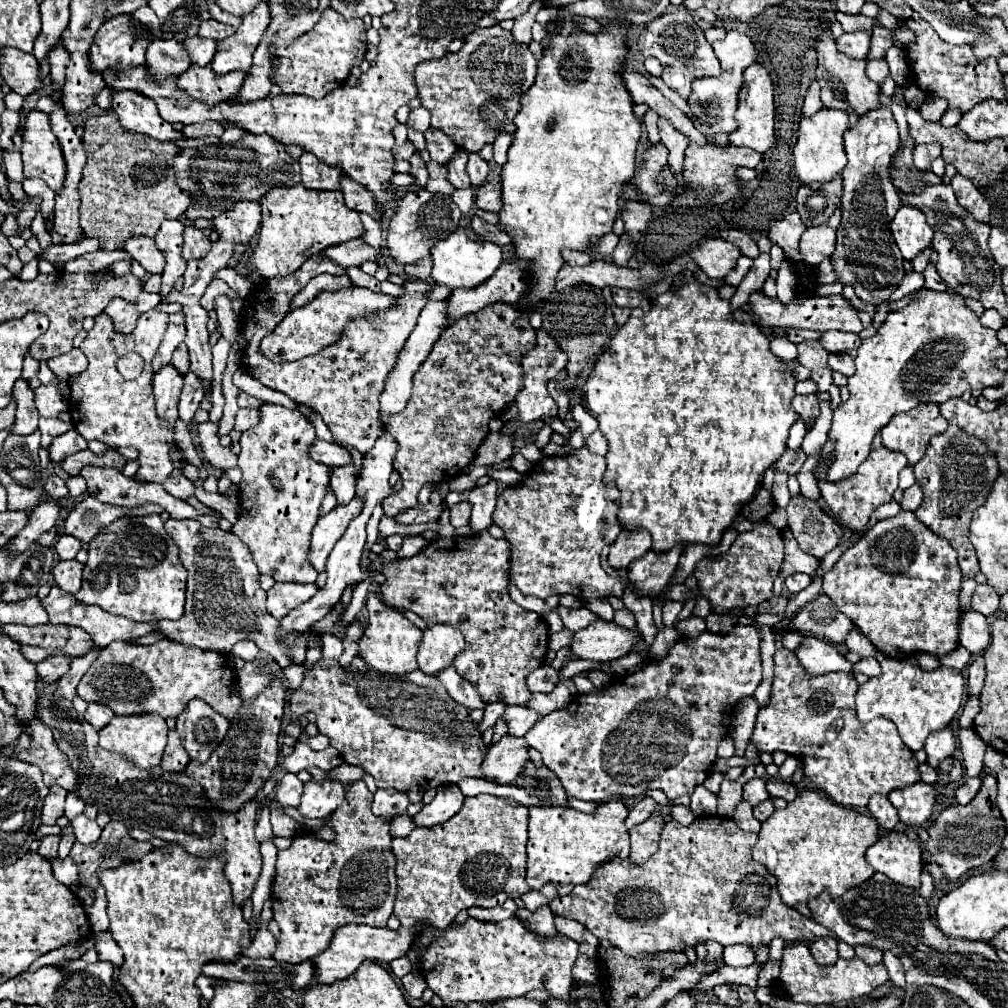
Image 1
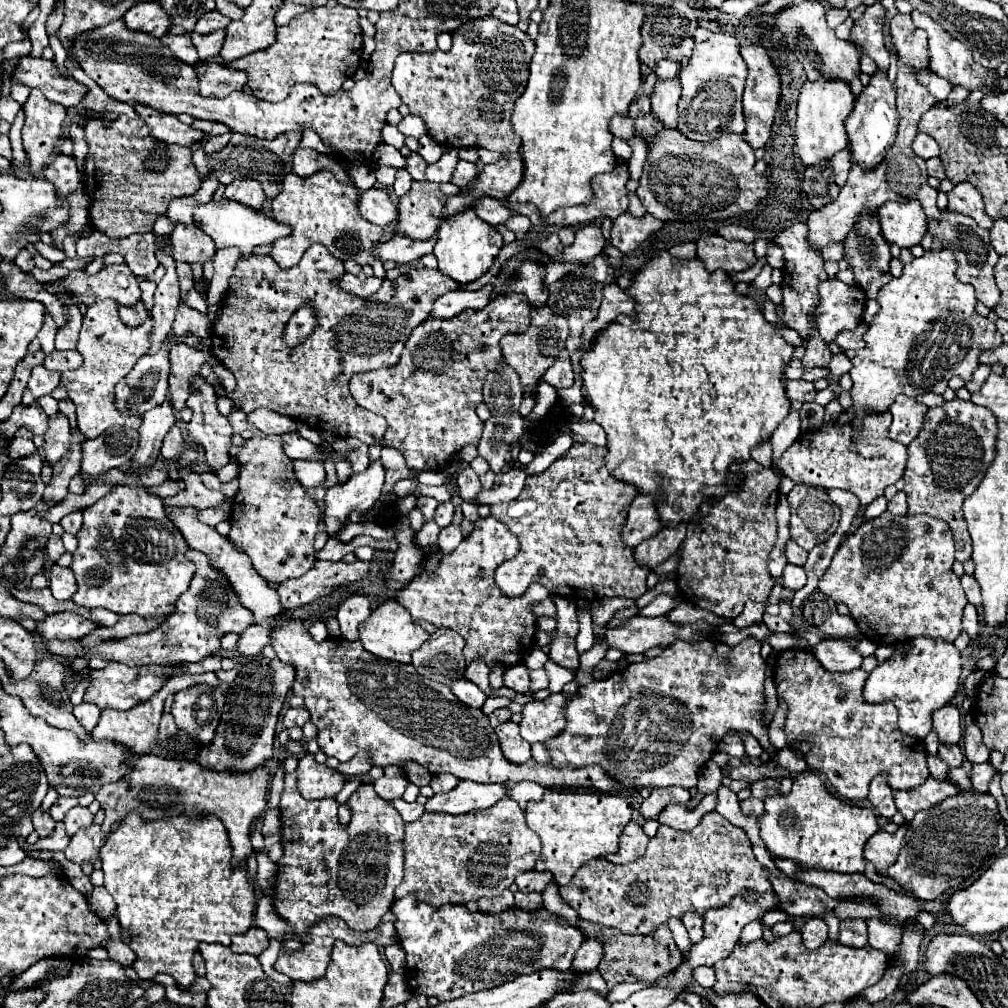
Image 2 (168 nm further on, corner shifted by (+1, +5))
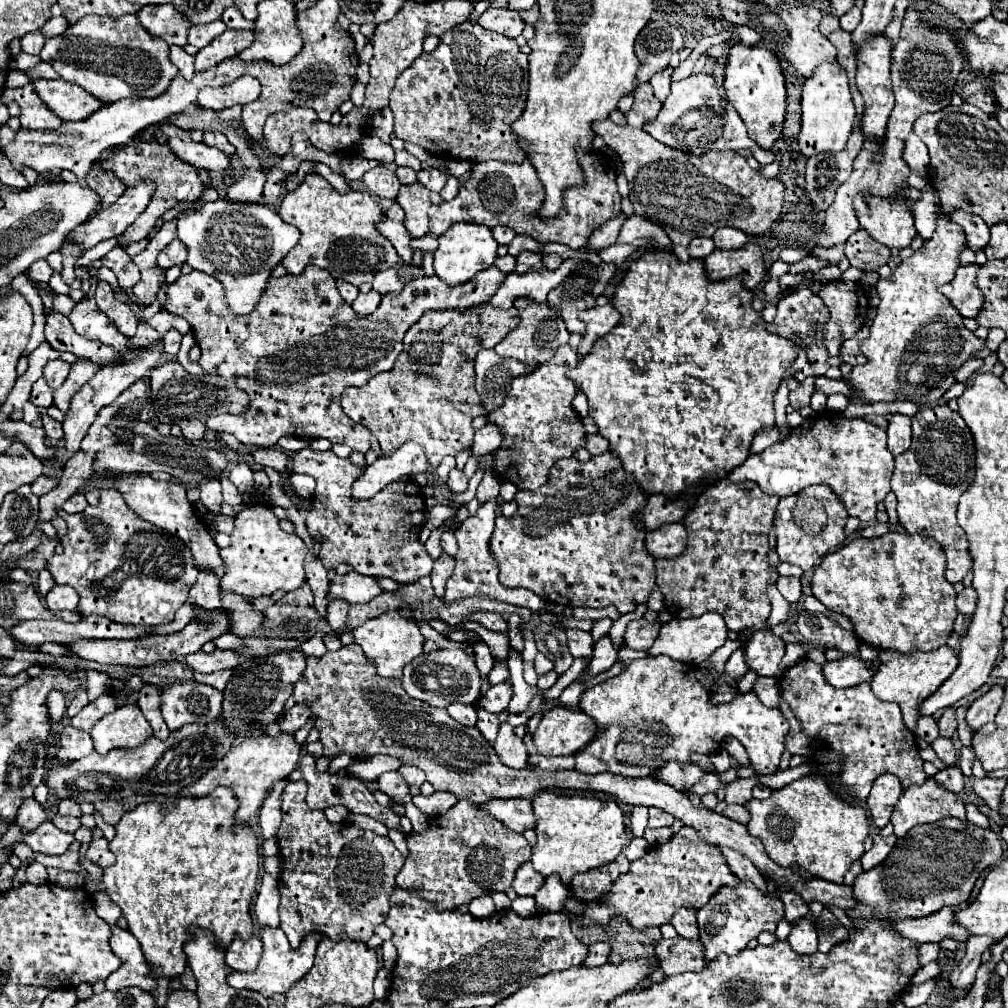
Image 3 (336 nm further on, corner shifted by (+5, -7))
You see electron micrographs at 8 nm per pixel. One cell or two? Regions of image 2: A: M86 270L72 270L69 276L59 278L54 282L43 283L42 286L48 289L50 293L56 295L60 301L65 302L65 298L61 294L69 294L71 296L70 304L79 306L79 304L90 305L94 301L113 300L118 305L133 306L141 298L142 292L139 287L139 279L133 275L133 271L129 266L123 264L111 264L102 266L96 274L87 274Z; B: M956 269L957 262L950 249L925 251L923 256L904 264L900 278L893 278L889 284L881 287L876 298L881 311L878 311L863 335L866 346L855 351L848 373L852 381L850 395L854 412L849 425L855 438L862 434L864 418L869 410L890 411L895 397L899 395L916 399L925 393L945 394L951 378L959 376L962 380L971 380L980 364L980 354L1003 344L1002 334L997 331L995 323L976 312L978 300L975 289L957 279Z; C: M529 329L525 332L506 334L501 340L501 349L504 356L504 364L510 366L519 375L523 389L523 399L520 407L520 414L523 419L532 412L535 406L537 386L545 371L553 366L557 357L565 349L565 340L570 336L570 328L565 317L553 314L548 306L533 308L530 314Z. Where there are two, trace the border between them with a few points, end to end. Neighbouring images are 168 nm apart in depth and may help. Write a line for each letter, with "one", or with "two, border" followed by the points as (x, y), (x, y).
A: one
B: one
C: one

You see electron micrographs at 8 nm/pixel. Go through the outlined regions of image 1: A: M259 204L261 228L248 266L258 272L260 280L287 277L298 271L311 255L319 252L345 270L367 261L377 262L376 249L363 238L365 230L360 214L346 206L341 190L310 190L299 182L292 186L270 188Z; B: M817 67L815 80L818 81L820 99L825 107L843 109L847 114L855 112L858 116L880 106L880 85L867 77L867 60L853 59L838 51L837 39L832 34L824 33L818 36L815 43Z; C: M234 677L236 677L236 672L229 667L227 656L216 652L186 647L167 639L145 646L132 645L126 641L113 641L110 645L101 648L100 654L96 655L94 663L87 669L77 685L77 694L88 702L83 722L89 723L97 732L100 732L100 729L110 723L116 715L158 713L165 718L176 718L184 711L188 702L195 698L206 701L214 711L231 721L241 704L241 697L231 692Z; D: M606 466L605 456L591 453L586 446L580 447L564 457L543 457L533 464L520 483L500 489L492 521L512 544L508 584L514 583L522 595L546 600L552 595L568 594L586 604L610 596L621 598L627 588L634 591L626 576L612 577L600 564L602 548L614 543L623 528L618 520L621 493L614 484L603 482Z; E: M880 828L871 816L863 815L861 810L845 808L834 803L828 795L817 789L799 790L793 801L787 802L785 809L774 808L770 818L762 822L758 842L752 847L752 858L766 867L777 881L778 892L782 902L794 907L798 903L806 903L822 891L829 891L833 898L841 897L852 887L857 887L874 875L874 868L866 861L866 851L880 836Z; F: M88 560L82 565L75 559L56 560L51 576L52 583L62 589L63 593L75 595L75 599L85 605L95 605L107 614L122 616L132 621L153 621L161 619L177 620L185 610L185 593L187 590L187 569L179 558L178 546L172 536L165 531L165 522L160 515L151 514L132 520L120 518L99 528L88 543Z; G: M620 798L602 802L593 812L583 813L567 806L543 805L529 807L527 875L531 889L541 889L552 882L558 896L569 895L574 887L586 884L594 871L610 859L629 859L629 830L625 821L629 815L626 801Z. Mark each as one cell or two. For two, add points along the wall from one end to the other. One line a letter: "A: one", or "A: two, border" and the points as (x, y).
A: two, border (362, 238), (352, 238), (338, 245), (324, 248), (321, 251)
B: one
C: two, border (88, 702), (101, 702), (115, 715)
D: one
E: one
F: two, border (84, 565), (82, 567), (81, 584), (75, 594)
G: one

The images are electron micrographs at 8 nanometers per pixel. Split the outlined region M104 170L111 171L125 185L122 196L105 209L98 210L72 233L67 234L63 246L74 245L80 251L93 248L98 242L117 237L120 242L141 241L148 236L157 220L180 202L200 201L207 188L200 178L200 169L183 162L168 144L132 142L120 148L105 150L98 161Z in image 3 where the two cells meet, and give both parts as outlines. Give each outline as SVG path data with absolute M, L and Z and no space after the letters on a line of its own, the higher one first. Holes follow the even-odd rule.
M132 142L120 148L105 150L98 161L98 165L104 170L111 171L117 178L120 178L125 187L133 186L138 182L150 180L155 182L156 189L149 206L141 215L136 218L127 231L118 237L120 242L141 241L148 236L153 226L156 226L157 220L161 218L167 210L173 209L173 206L180 202L200 201L200 197L207 188L200 178L200 169L190 166L183 162L171 150L168 144L159 144L158 142Z
M145 180L145 182L138 182L133 186L125 187L122 196L119 196L116 202L113 202L113 204L105 209L96 211L94 215L91 215L85 222L77 226L76 229L73 229L72 233L67 234L62 245L74 245L78 247L80 251L86 251L89 250L89 248L93 248L98 242L122 236L122 234L127 231L127 227L131 226L136 218L147 209L151 198L153 198L153 193L155 193L155 189L155 182L151 182L150 180Z

